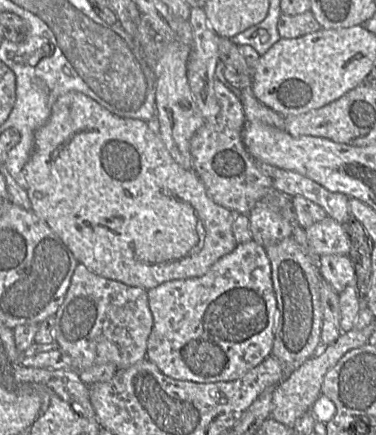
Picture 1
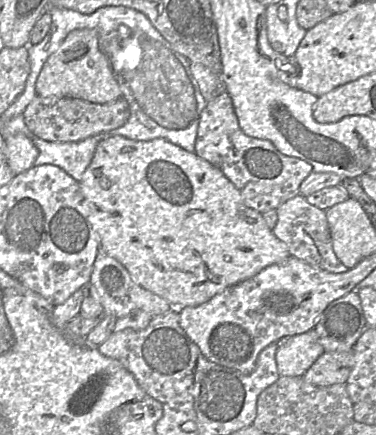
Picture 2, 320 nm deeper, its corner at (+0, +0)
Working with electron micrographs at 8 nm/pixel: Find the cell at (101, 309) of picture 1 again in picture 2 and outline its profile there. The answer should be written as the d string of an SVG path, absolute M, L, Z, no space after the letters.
M99 247L93 265L89 284L97 292L98 299L103 307L103 316L113 315L119 319L134 310L142 310L155 317L172 309L172 305L163 298L138 285L132 279L128 270L119 261L109 256L101 247Z

